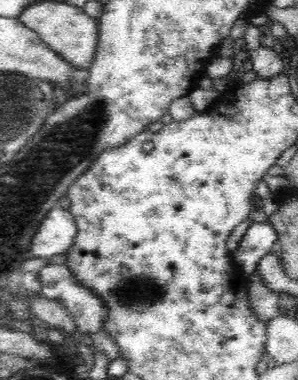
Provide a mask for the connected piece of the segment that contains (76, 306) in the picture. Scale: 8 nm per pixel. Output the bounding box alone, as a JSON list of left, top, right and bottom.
[38,264,107,336]

